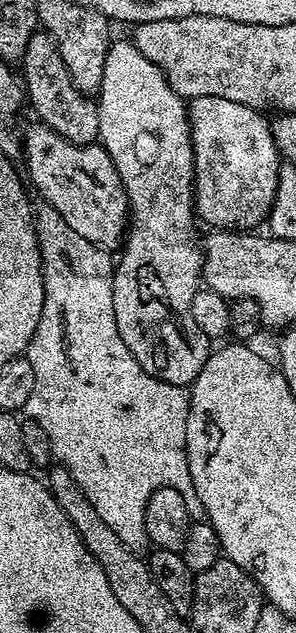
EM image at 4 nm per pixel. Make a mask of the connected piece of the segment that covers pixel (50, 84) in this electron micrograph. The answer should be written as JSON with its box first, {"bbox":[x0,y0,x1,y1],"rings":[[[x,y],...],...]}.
{"bbox":[21,33,99,147],"rings":[[[36,33],[29,41],[21,60],[22,67],[21,83],[25,88],[25,99],[27,95],[39,118],[36,120],[73,145],[86,147],[94,144],[99,138],[99,109],[96,100],[84,95],[77,89],[77,85],[73,85],[69,69],[65,69],[65,61],[61,61],[61,53],[46,33]]]}

